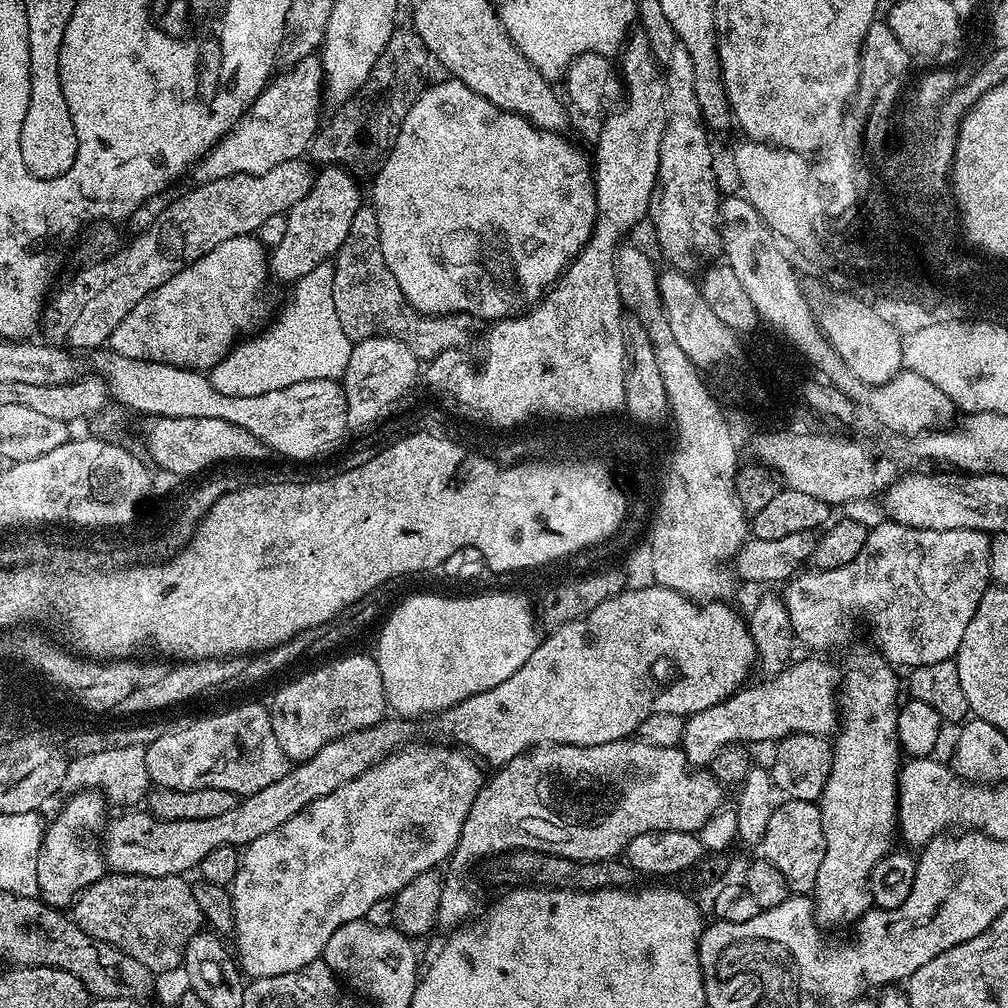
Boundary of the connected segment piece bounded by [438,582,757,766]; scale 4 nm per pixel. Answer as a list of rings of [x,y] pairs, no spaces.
[[[655,582],[649,583],[649,585],[649,588],[636,588],[633,592],[623,590],[614,597],[606,598],[601,605],[595,606],[594,610],[590,610],[588,616],[584,616],[580,620],[566,622],[560,628],[551,629],[541,639],[540,644],[534,650],[534,654],[530,654],[530,658],[526,658],[526,662],[522,662],[522,666],[518,670],[514,670],[514,674],[510,674],[510,678],[506,678],[506,682],[498,682],[498,686],[494,686],[482,694],[474,694],[462,701],[461,704],[456,704],[453,708],[447,708],[445,712],[439,713],[441,734],[449,736],[449,738],[444,738],[455,742],[461,749],[467,750],[473,757],[483,761],[485,765],[488,763],[496,764],[494,766],[503,766],[511,762],[514,757],[521,756],[528,751],[524,740],[536,740],[540,745],[594,745],[602,742],[614,742],[631,737],[646,718],[662,712],[671,712],[678,716],[687,717],[691,713],[701,712],[710,706],[724,703],[729,696],[745,687],[747,680],[744,679],[751,674],[752,668],[754,672],[754,665],[757,663],[756,647],[752,641],[751,630],[748,628],[745,617],[743,615],[740,617],[731,608],[731,603],[697,602],[689,600],[687,596],[678,594],[674,590],[663,588]]]

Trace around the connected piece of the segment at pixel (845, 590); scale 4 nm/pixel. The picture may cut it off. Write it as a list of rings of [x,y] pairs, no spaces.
[[[885,522],[869,531],[866,546],[862,546],[862,554],[858,554],[854,562],[846,562],[846,566],[837,568],[808,571],[793,576],[783,585],[782,591],[792,630],[799,643],[801,640],[813,653],[828,654],[824,652],[848,640],[844,612],[848,616],[865,616],[876,631],[875,647],[879,655],[893,666],[905,664],[905,669],[911,670],[955,657],[962,634],[966,634],[966,626],[970,626],[970,618],[974,618],[974,610],[978,610],[982,594],[990,587],[992,540],[989,533],[973,528],[922,532],[909,530],[904,524]]]

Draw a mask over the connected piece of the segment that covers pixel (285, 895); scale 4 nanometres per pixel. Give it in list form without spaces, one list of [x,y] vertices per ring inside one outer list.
[[[412,742],[397,748],[395,752],[389,752],[380,763],[371,764],[362,774],[358,774],[358,778],[338,786],[338,790],[326,794],[326,798],[318,798],[310,802],[310,806],[294,814],[290,822],[282,822],[278,830],[270,830],[270,834],[262,834],[262,838],[254,838],[254,842],[250,842],[243,849],[238,874],[231,882],[230,891],[233,917],[236,920],[234,952],[245,977],[290,974],[294,970],[302,970],[302,966],[310,962],[321,959],[326,942],[330,942],[330,934],[334,934],[338,926],[351,920],[363,920],[366,910],[370,910],[374,902],[395,897],[396,892],[402,890],[402,886],[406,886],[414,878],[418,878],[418,874],[439,869],[451,857],[452,851],[458,846],[458,838],[462,834],[462,824],[466,822],[466,814],[470,814],[470,806],[474,806],[474,798],[485,783],[486,776],[480,773],[481,765],[467,751],[459,747],[444,743],[445,745],[440,744],[437,748],[431,748],[428,744],[416,743]]]

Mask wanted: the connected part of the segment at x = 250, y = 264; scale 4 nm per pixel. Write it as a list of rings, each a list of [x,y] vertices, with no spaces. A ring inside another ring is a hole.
[[[255,235],[230,238],[230,242],[214,246],[214,250],[202,254],[198,262],[174,274],[170,282],[162,282],[158,290],[146,294],[146,298],[142,298],[142,302],[138,302],[138,306],[134,306],[134,310],[130,310],[130,314],[118,322],[118,330],[114,330],[107,347],[131,360],[153,360],[156,364],[173,364],[176,368],[211,370],[232,351],[238,338],[257,327],[260,287],[264,284],[264,275],[267,277],[269,272],[270,260],[266,249]]]

